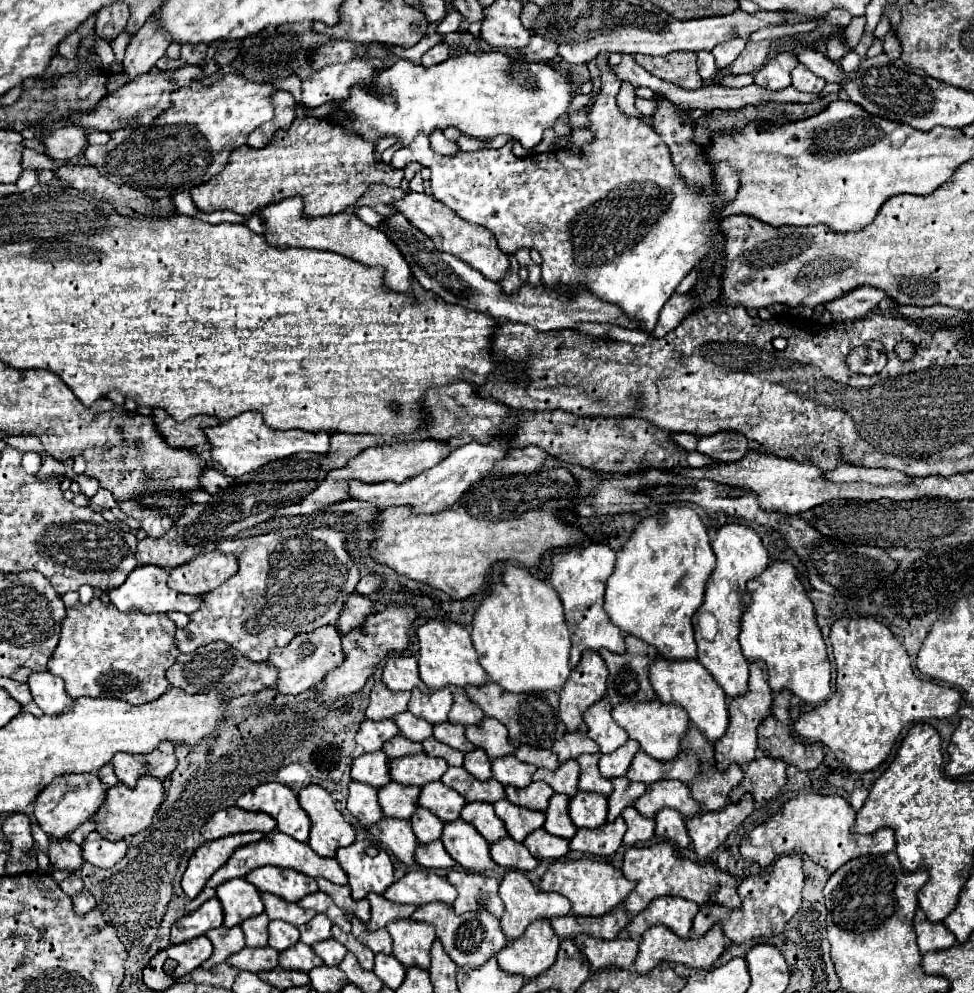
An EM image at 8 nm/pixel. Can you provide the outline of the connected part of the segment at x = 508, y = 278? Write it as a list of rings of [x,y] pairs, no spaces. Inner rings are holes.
[[[510,256],[510,268],[508,268],[508,272],[504,274],[504,278],[500,280],[500,286],[502,286],[508,294],[514,294],[516,288],[518,288],[518,284],[522,282],[522,280],[518,278],[518,270],[520,270],[520,266],[518,266],[516,258]]]

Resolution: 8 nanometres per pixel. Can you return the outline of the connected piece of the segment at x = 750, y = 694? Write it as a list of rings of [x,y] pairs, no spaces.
[[[762,660],[750,662],[750,680],[748,680],[748,692],[742,696],[736,696],[730,700],[728,714],[730,714],[730,726],[726,734],[714,744],[714,758],[716,758],[716,768],[726,770],[732,762],[744,766],[754,760],[756,756],[756,728],[766,718],[772,706],[772,690],[768,686],[768,670]]]

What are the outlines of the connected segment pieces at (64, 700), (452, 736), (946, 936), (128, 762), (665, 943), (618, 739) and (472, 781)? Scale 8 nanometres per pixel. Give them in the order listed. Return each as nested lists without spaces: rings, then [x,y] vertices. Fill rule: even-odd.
[[[32,672],[28,686],[32,700],[38,704],[38,708],[44,714],[60,714],[64,708],[68,708],[74,702],[66,694],[62,678],[50,672]]]
[[[442,722],[442,724],[436,724],[434,726],[434,738],[460,750],[460,752],[468,752],[472,750],[474,746],[466,740],[464,736],[464,726],[462,724],[452,724],[452,722]]]
[[[920,908],[916,910],[914,920],[916,920],[914,930],[916,930],[918,946],[920,946],[922,954],[926,954],[930,950],[946,950],[956,944],[954,934],[942,922],[930,922]]]
[[[162,742],[156,746],[156,750],[148,754],[126,754],[118,752],[112,758],[114,772],[120,782],[134,788],[136,780],[140,776],[154,776],[158,780],[164,780],[170,772],[176,768],[176,756],[174,756],[174,744]]]
[[[658,924],[658,926],[652,926],[644,932],[642,936],[642,942],[640,942],[640,950],[638,950],[638,956],[636,956],[636,962],[634,962],[634,970],[638,974],[648,974],[654,966],[658,966],[662,960],[668,960],[668,962],[676,962],[676,964],[686,964],[690,968],[698,968],[698,970],[704,970],[704,968],[710,968],[718,956],[722,954],[726,946],[726,936],[722,932],[722,926],[716,924],[712,926],[702,938],[680,938],[676,936],[672,930],[668,930],[666,926]]]
[[[602,698],[600,702],[592,704],[584,712],[584,722],[588,726],[588,736],[600,746],[600,752],[612,752],[620,748],[626,740],[628,734],[624,728],[620,728],[614,718],[612,718],[612,704],[608,698]]]
[[[450,766],[446,774],[442,776],[442,782],[454,788],[460,796],[464,796],[466,802],[490,802],[492,804],[506,796],[504,786],[496,778],[480,782],[472,774],[468,774],[466,768]]]

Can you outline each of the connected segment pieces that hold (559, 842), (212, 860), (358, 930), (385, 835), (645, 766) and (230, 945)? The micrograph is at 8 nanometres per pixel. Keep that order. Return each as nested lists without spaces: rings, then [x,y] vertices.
[[[538,828],[530,834],[530,838],[524,840],[524,846],[530,850],[530,854],[538,860],[560,860],[568,854],[568,840],[564,838],[554,838],[546,834],[544,828]]]
[[[240,832],[230,834],[212,842],[204,842],[190,858],[188,868],[182,878],[182,888],[188,898],[196,898],[196,894],[204,888],[206,880],[232,856],[234,850],[240,846],[258,842],[264,834],[262,832]]]
[[[346,914],[346,918],[348,918],[348,922],[352,924],[352,934],[354,934],[364,946],[368,946],[374,954],[378,954],[378,952],[390,954],[390,952],[392,952],[392,938],[390,938],[390,934],[388,934],[386,928],[380,928],[380,930],[376,930],[376,932],[370,932],[370,930],[364,926],[364,922],[360,922],[354,914]]]
[[[382,818],[380,822],[368,826],[368,832],[380,840],[380,844],[396,854],[404,864],[414,864],[414,848],[418,840],[414,838],[412,826],[408,820],[400,818]]]
[[[638,752],[628,768],[628,778],[632,782],[652,784],[658,780],[680,780],[690,784],[698,774],[698,758],[694,752],[680,752],[672,760],[654,760],[646,752]]]
[[[220,926],[220,928],[214,928],[214,930],[208,930],[206,936],[210,938],[212,946],[214,946],[214,952],[212,956],[202,964],[202,968],[212,968],[216,966],[218,962],[224,962],[230,954],[242,950],[246,944],[244,944],[244,932],[240,926],[232,926],[232,928],[226,928],[226,926]]]

